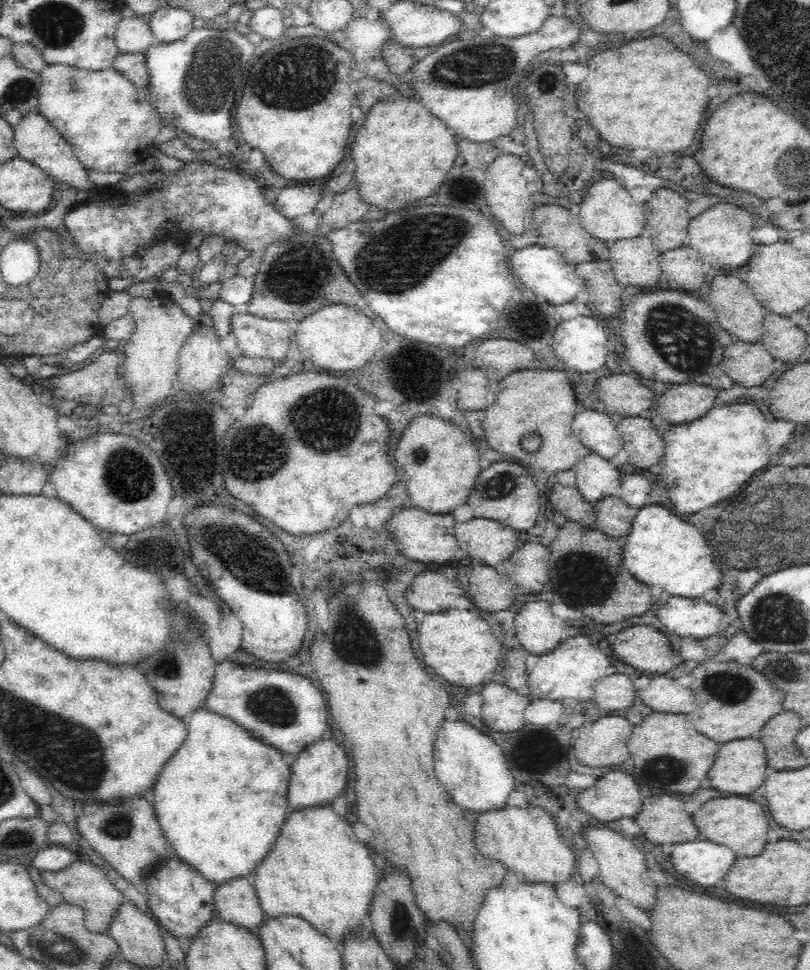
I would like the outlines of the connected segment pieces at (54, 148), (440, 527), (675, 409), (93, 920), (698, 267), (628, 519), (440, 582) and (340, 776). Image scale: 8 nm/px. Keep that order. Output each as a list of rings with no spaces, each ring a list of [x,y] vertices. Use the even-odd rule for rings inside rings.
[[[30,112],[21,118],[20,124],[13,126],[14,144],[17,155],[41,168],[48,176],[66,186],[80,190],[95,189],[94,183],[88,180],[87,170],[74,154],[72,147],[44,116],[38,112]]]
[[[406,508],[406,510],[392,516],[388,528],[394,534],[396,548],[404,556],[418,562],[438,562],[449,565],[450,563],[462,562],[462,558],[458,558],[458,556],[463,556],[464,552],[454,534],[454,522],[456,521],[452,514],[432,516],[432,514],[428,514],[428,512],[420,510],[420,508]]]
[[[698,378],[684,384],[671,384],[660,396],[656,410],[660,416],[674,424],[692,422],[704,416],[714,406],[714,400],[720,396],[715,388],[702,385]]]
[[[74,861],[70,866],[56,872],[40,871],[40,876],[45,885],[57,890],[63,896],[64,901],[79,906],[83,910],[85,928],[91,932],[107,932],[113,916],[126,900],[106,873],[94,863]]]
[[[674,248],[657,254],[661,268],[660,290],[698,290],[704,282],[702,262],[692,248]]]
[[[608,496],[598,500],[595,510],[595,528],[608,536],[626,537],[639,509],[628,506],[621,498]]]
[[[422,571],[406,590],[408,604],[424,612],[440,612],[446,608],[470,608],[468,598],[462,592],[459,581],[446,579],[444,573]]]
[[[323,739],[308,744],[290,765],[290,782],[288,784],[287,799],[294,810],[312,808],[322,804],[332,804],[334,798],[344,793],[348,782],[348,757],[342,742]]]

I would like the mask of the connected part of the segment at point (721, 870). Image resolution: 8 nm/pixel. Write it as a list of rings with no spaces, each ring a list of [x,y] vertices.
[[[704,838],[673,844],[674,850],[668,855],[674,868],[700,886],[714,886],[728,874],[736,860],[736,854]]]

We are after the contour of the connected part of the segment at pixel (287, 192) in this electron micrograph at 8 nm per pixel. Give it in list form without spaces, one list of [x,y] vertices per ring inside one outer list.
[[[299,185],[280,189],[273,205],[286,218],[293,219],[313,212],[316,203],[324,196],[323,185]]]

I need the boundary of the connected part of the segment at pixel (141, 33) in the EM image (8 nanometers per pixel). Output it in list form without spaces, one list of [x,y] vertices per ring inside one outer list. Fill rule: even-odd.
[[[148,15],[120,19],[115,29],[116,47],[120,54],[145,53],[152,47],[153,33]]]

